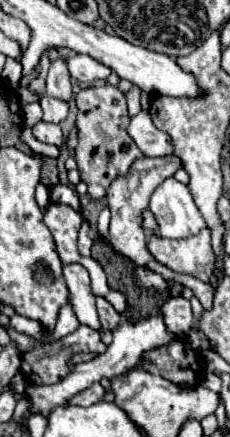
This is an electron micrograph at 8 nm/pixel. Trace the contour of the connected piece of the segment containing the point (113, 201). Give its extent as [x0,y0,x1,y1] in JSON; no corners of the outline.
[108,155,214,309]

